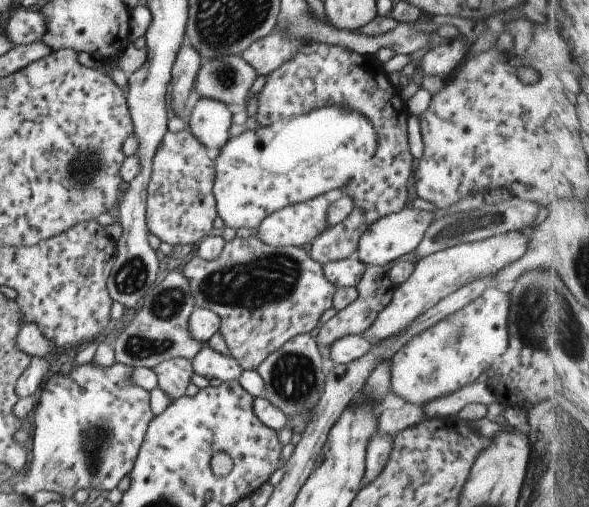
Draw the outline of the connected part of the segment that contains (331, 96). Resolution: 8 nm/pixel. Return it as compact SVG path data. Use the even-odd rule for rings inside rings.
M307 40L303 47L299 43L299 51L293 57L289 57L289 61L285 61L281 67L277 67L267 75L267 81L257 95L258 110L255 117L261 126L273 125L285 121L289 117L307 114L318 107L338 105L365 115L371 121L371 125L373 125L377 134L377 149L375 149L373 157L369 159L369 163L353 165L357 175L347 185L341 187L344 191L343 195L353 197L351 213L343 221L328 227L325 231L321 231L321 235L317 235L308 246L311 248L308 254L321 265L325 265L329 261L355 256L361 233L365 233L365 229L369 229L369 225L373 225L381 217L385 217L391 212L401 211L409 201L407 189L409 189L409 181L413 179L415 165L415 159L409 152L409 145L407 144L409 143L407 141L407 119L410 115L406 101L391 83L386 70L387 66L373 54L359 54L338 44Z

